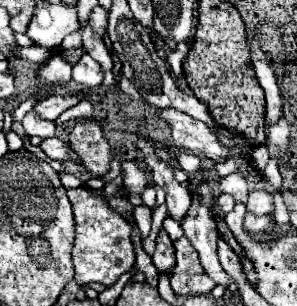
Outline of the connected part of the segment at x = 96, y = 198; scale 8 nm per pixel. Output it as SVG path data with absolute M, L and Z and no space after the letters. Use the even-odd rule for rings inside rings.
M78 186L68 190L68 198L72 202L74 220L76 220L76 236L72 248L72 260L76 270L74 280L80 286L92 282L102 282L104 286L112 286L124 272L128 272L134 266L132 222L110 208L104 190Z

